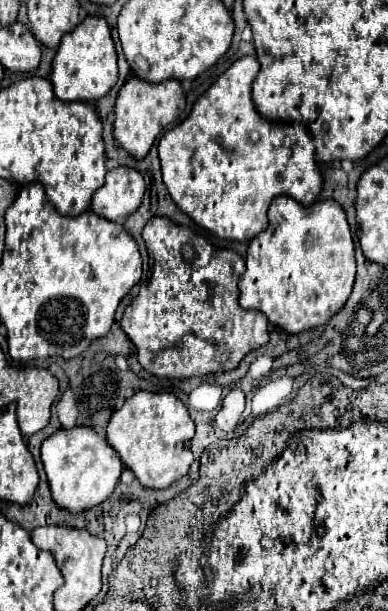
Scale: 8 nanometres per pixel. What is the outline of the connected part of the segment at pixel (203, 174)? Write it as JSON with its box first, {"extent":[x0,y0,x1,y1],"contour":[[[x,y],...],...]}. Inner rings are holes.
{"extent":[159,56,323,240],"contour":[[[243,56],[239,58],[229,70],[225,70],[217,80],[215,84],[205,92],[203,100],[197,100],[191,114],[175,128],[171,128],[161,140],[159,140],[159,158],[161,158],[161,170],[163,170],[163,182],[173,198],[173,202],[195,222],[199,224],[201,228],[205,228],[207,232],[211,232],[213,236],[217,238],[223,238],[223,240],[253,240],[257,234],[261,234],[267,226],[267,210],[273,202],[273,198],[277,196],[289,196],[293,200],[297,200],[299,204],[303,206],[309,206],[313,204],[321,190],[323,190],[323,176],[321,176],[321,170],[319,170],[319,164],[315,160],[315,150],[313,150],[313,136],[309,132],[309,128],[301,122],[277,122],[277,120],[267,120],[267,118],[261,118],[261,114],[257,112],[255,104],[253,104],[253,98],[251,98],[251,84],[255,80],[259,72],[259,62],[255,56]]]}

